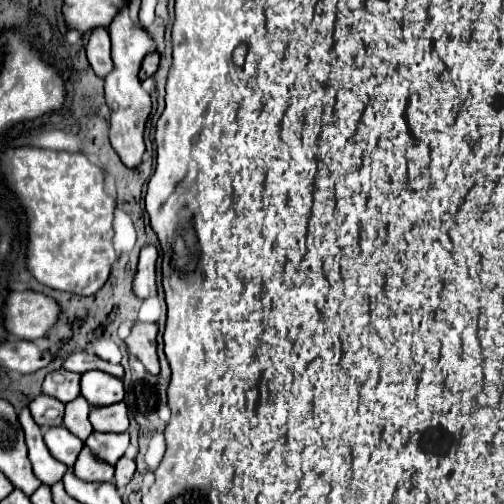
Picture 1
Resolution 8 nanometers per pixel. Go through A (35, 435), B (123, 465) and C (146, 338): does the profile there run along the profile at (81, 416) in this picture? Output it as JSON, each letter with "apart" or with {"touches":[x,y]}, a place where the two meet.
{"A":"apart","B":"apart","C":"apart"}

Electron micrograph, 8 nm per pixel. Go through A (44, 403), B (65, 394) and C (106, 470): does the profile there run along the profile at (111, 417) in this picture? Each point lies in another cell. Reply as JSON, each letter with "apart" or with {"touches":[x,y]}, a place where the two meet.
{"A":"apart","B":"apart","C":"apart"}

